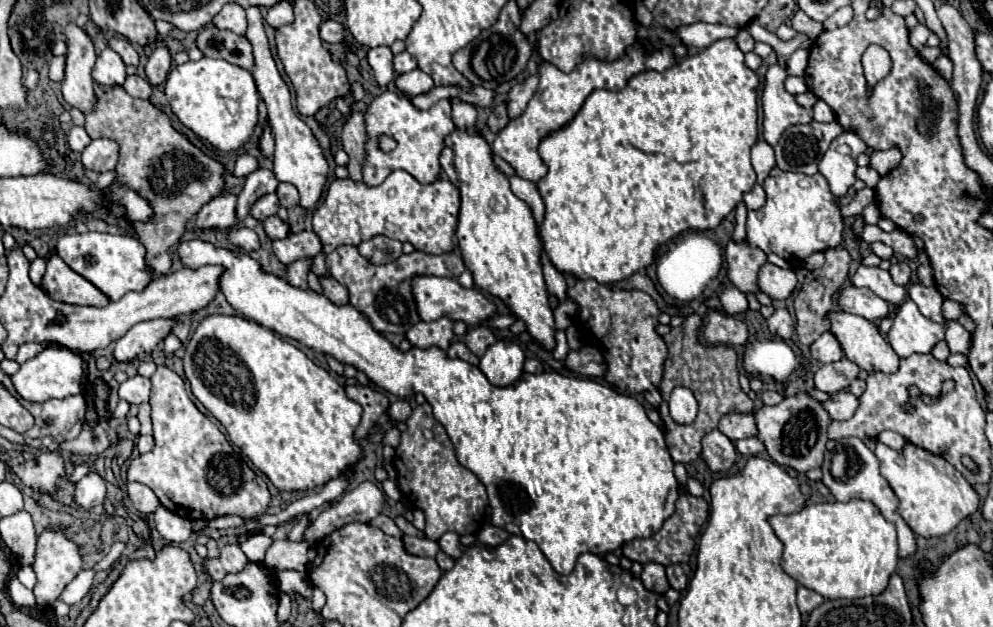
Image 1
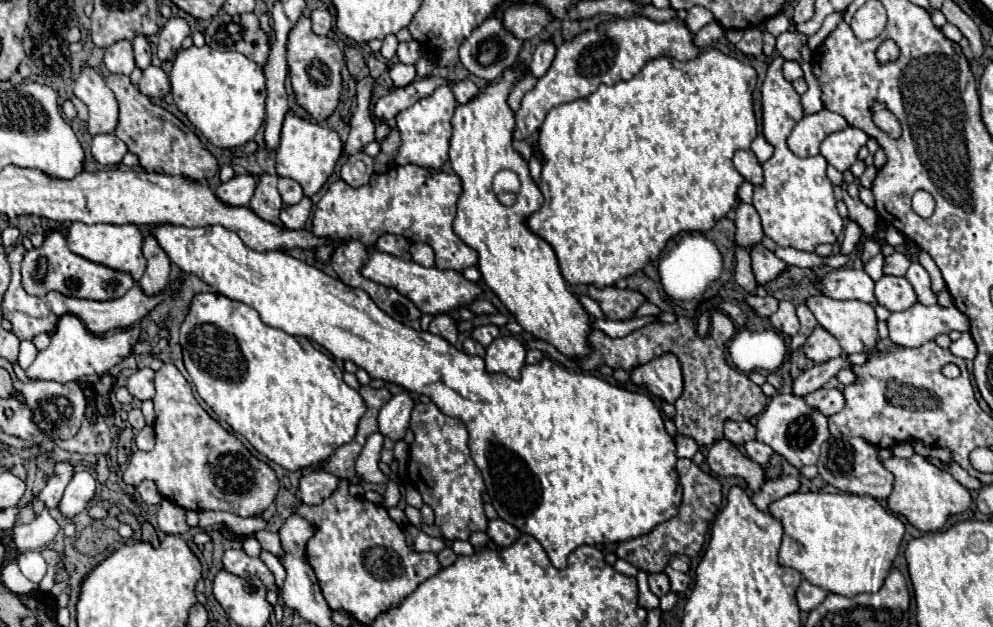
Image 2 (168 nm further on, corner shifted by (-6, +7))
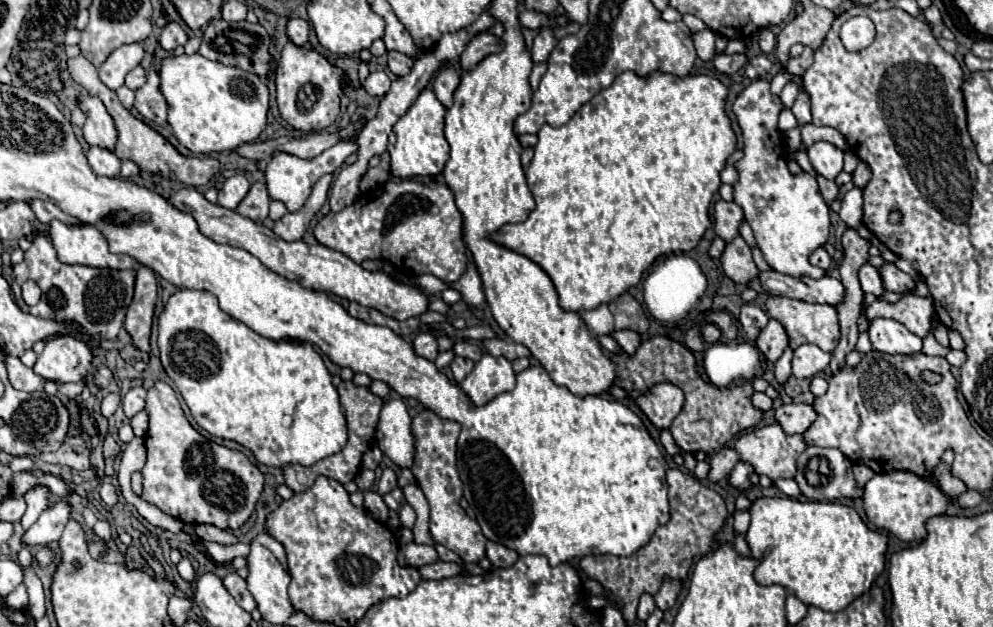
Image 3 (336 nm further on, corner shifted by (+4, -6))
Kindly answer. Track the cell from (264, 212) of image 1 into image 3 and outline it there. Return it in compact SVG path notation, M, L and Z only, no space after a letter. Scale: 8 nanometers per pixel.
M256 182L250 186L250 192L246 194L246 198L238 204L236 212L254 222L264 222L268 218L268 204L270 204L270 196L268 196L266 184Z

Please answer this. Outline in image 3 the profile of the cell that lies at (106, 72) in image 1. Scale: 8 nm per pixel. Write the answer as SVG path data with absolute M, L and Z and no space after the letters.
M126 44L120 46L118 50L114 50L104 64L98 66L98 74L100 80L110 88L110 90L118 90L124 84L124 76L140 64L144 56L144 50L140 44Z

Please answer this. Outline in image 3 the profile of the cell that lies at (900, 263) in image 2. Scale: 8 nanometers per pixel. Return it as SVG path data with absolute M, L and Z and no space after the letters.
M866 264L862 266L860 270L860 284L862 284L862 290L864 294L874 294L874 296L880 296L884 294L884 284L882 284L882 276L880 276L880 270L872 264Z

